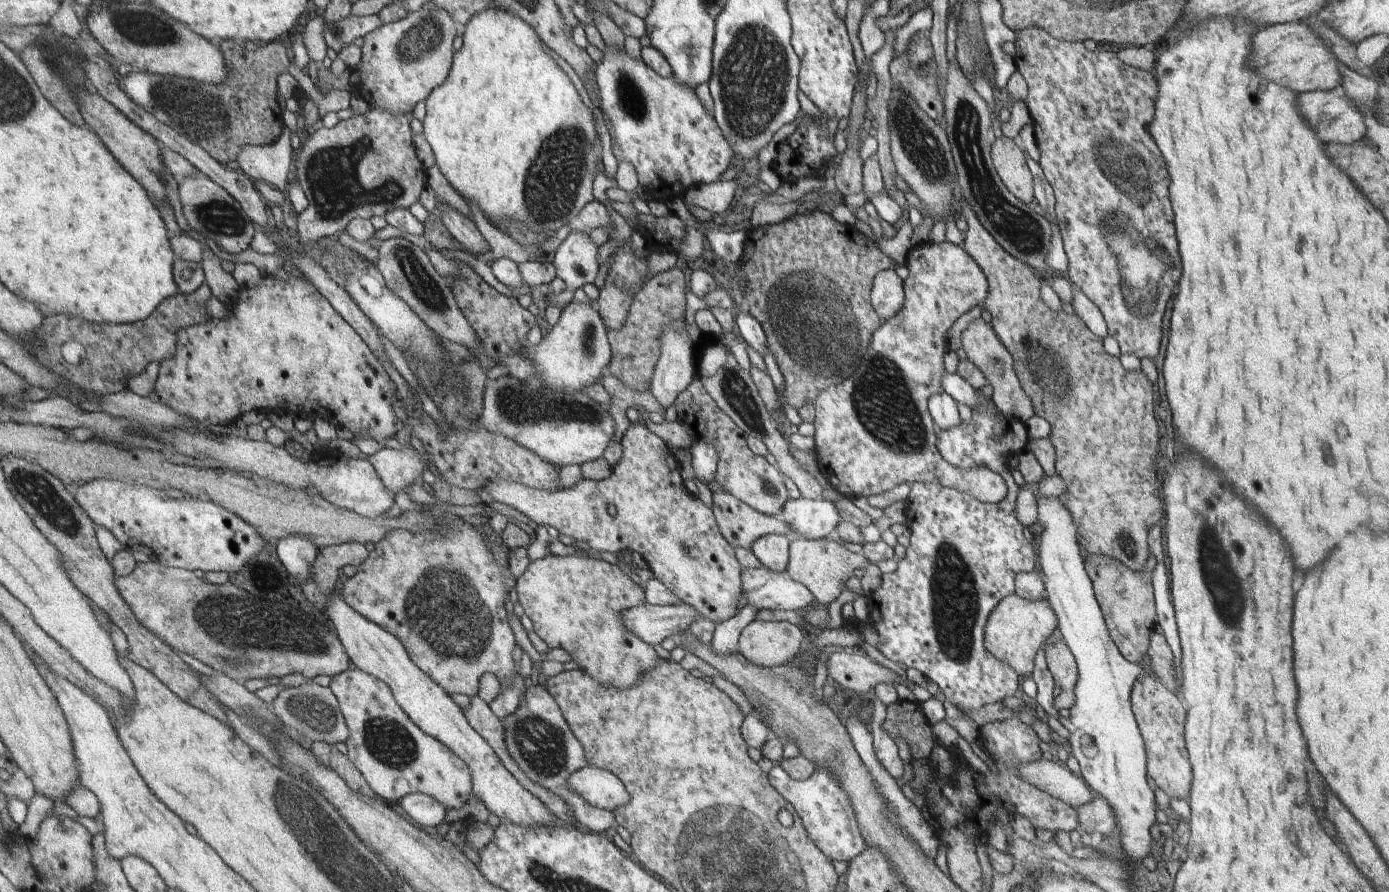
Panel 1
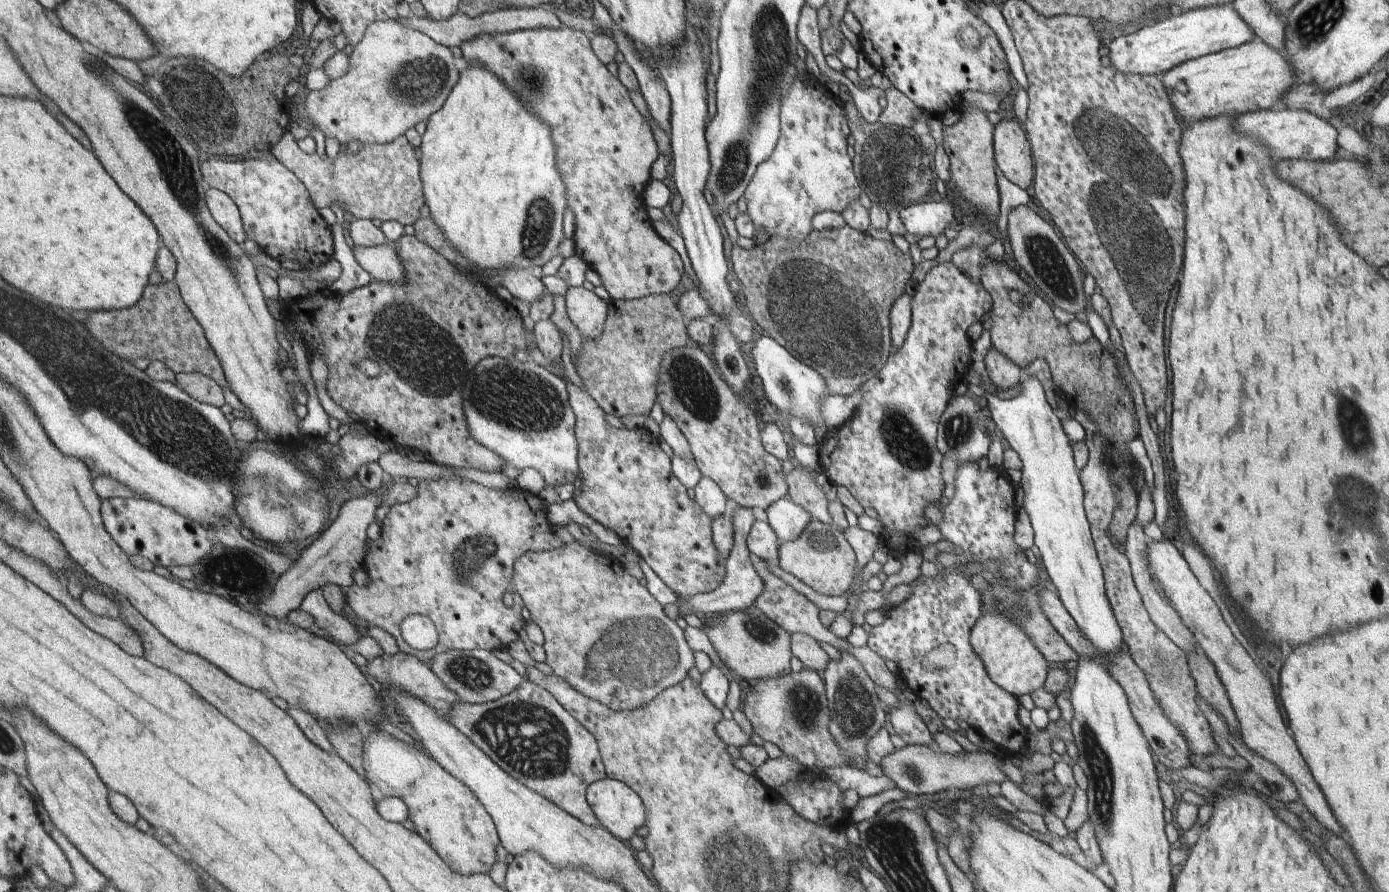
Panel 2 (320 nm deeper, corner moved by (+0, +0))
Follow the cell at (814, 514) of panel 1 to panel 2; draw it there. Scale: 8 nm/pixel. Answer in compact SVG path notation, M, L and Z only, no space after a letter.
M789 495L773 502L765 511L767 523L780 544L796 540L812 520L811 514L794 504Z

